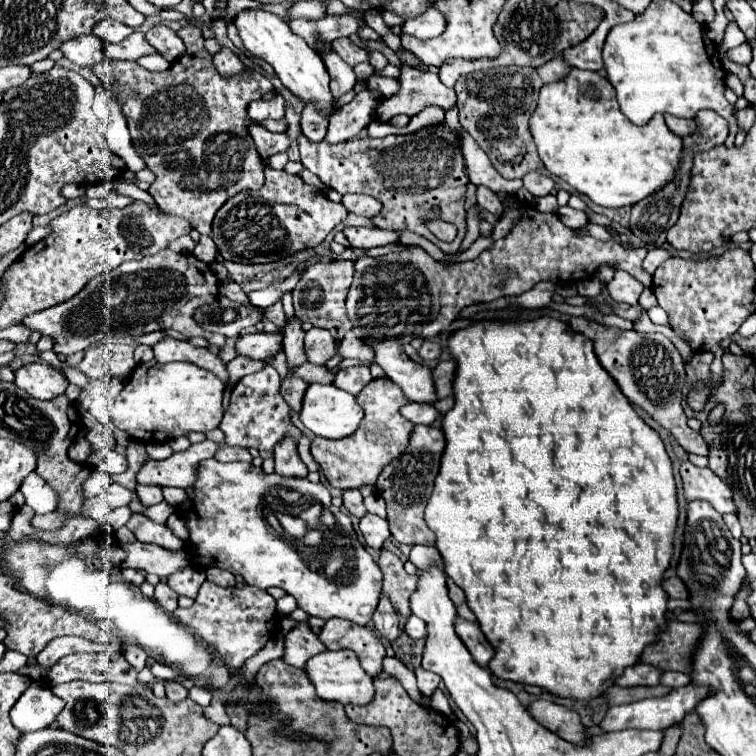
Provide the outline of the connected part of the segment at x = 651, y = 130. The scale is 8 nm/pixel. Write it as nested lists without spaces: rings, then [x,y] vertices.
[[[570,67],[570,73],[562,81],[542,85],[536,111],[530,117],[530,133],[544,167],[602,207],[626,207],[652,195],[674,177],[680,161],[680,137],[666,127],[660,113],[648,125],[632,125],[618,107],[612,83],[598,73],[576,67]]]

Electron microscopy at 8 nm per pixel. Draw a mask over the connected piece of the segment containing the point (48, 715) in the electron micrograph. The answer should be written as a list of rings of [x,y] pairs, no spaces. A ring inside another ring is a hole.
[[[34,681],[10,709],[10,719],[22,733],[32,733],[52,725],[62,709],[64,701],[50,691],[50,685]]]

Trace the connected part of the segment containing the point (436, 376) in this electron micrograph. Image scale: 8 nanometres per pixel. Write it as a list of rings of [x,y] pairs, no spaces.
[[[440,361],[432,369],[432,379],[438,399],[452,395],[452,375],[454,375],[454,361]]]

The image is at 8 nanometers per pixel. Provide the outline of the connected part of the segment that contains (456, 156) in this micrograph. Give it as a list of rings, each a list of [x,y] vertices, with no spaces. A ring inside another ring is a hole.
[[[448,123],[432,125],[428,129],[418,129],[418,131],[408,133],[408,135],[388,135],[382,139],[366,137],[366,139],[352,139],[352,141],[338,143],[338,145],[328,145],[326,141],[312,143],[302,133],[298,135],[298,149],[300,149],[302,165],[308,171],[312,171],[314,175],[318,175],[324,185],[328,185],[330,189],[336,189],[342,195],[362,193],[362,195],[376,197],[382,203],[380,215],[372,219],[376,227],[388,229],[388,231],[408,229],[412,233],[418,233],[422,237],[430,239],[444,253],[456,253],[464,235],[466,235],[464,193],[466,193],[466,185],[470,183],[470,179],[466,177],[466,165],[464,165],[464,155],[462,155],[460,143],[462,143],[462,139],[460,139],[458,131],[454,131]],[[428,219],[442,219],[442,221],[456,225],[456,229],[458,229],[456,239],[452,243],[440,241],[434,233],[430,233],[430,229],[426,225]]]

